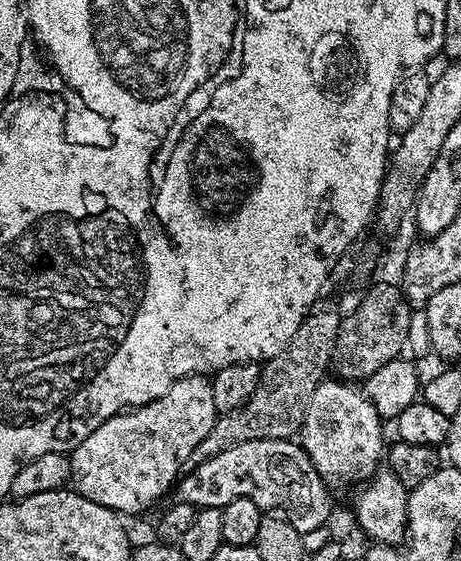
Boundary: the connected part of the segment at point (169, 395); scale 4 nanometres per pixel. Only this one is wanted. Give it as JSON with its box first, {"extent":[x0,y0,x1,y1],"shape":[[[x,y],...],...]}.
{"extent":[68,375,220,515],"shape":[[[206,375],[185,377],[172,383],[172,387],[168,387],[168,391],[160,395],[160,399],[117,413],[112,419],[100,423],[100,427],[96,427],[96,431],[92,431],[92,435],[88,435],[88,439],[84,439],[84,443],[80,443],[68,455],[69,484],[74,492],[84,495],[84,499],[92,499],[92,503],[100,503],[114,510],[119,515],[142,513],[156,504],[168,489],[175,488],[176,482],[187,468],[192,451],[196,451],[196,443],[200,443],[200,439],[204,439],[208,431],[212,431],[220,416],[216,403],[212,403],[210,382],[211,378]]]}

